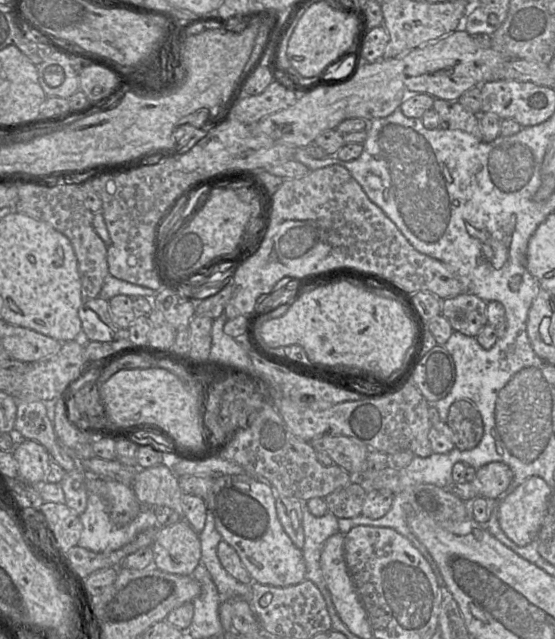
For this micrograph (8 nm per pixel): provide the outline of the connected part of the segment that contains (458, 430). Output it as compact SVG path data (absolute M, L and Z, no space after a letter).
M469 400L455 401L449 408L446 424L459 450L470 450L481 440L484 425L480 412Z

